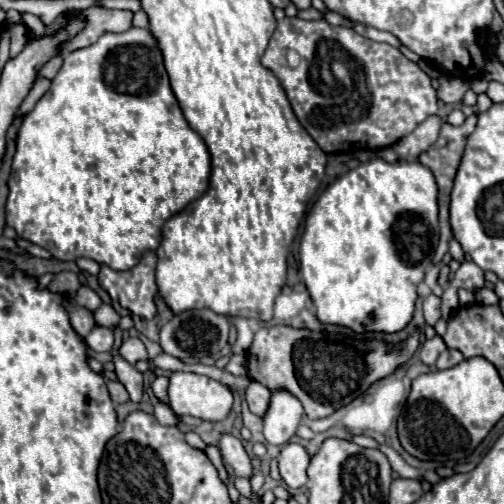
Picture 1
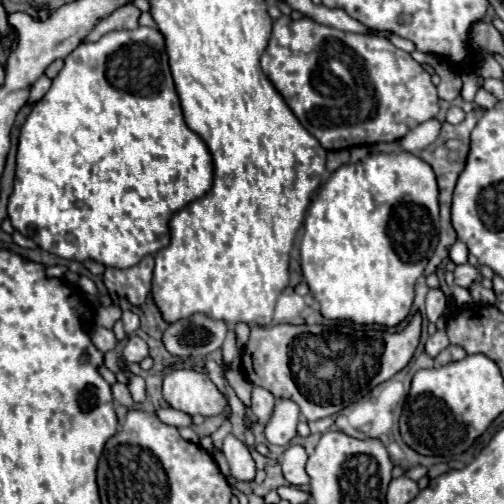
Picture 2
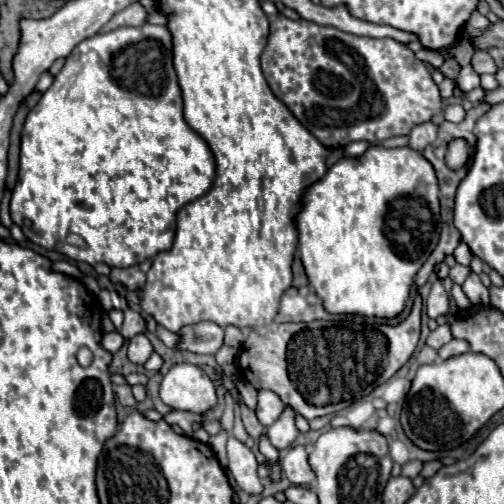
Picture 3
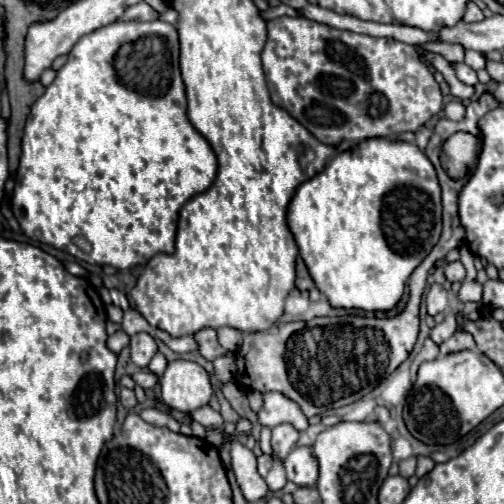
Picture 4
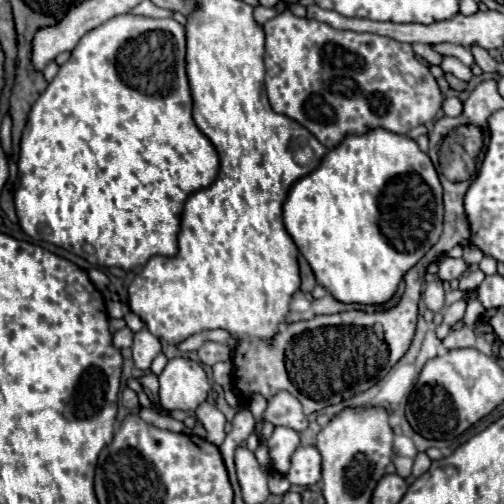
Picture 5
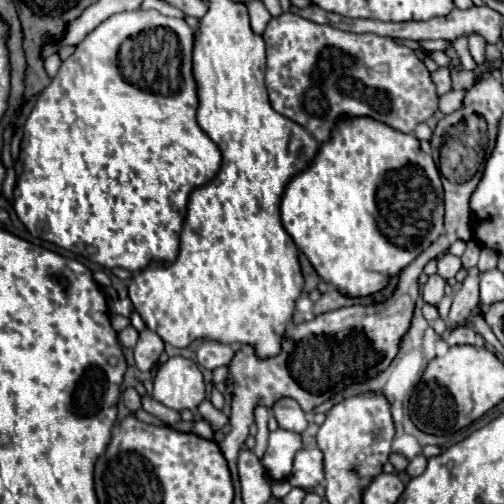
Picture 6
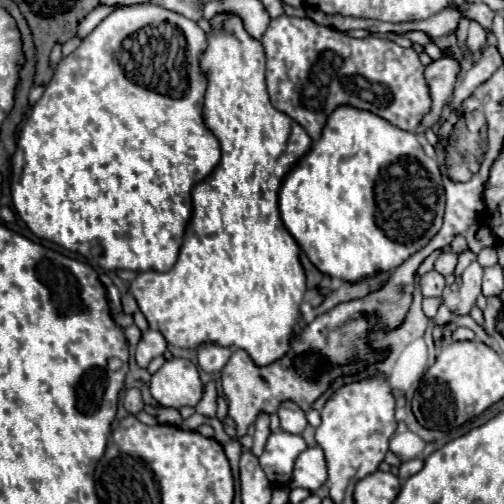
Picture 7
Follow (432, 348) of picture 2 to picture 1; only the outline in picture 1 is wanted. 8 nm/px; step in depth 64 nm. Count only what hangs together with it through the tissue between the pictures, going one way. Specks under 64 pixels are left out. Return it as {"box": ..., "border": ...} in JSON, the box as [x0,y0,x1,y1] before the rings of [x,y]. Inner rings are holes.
{"box":[418,334,446,366],"border":[[[436,334],[432,340],[426,340],[426,342],[420,346],[418,358],[420,358],[422,364],[432,366],[432,364],[436,362],[436,358],[440,356],[440,352],[444,352],[444,350],[446,350],[446,344],[444,344],[444,340]]]}

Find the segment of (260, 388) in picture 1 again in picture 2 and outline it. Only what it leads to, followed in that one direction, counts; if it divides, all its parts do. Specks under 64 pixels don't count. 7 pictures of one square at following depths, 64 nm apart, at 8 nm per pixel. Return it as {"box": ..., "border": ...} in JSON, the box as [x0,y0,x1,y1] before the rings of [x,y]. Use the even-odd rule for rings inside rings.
{"box":[250,386,276,424],"border":[[[254,386],[250,410],[252,410],[252,414],[254,414],[262,424],[268,422],[268,418],[270,418],[270,414],[272,414],[272,408],[274,408],[274,400],[276,400],[276,398],[274,398],[266,388]]]}

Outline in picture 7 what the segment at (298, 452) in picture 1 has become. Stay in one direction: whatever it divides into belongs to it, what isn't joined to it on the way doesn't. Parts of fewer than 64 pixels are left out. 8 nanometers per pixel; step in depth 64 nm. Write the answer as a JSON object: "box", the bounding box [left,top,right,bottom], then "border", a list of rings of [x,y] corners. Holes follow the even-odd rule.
{"box":[290,448,326,492],"border":[[[306,448],[294,464],[294,474],[290,488],[306,488],[310,492],[318,490],[326,482],[326,460],[322,448]]]}

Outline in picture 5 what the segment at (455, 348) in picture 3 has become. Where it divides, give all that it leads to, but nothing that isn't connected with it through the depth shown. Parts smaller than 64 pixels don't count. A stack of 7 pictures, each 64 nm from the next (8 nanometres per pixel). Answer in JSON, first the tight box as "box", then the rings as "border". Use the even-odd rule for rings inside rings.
{"box":[442,326,476,350],"border":[[[458,326],[442,342],[444,342],[444,348],[446,350],[454,350],[454,348],[474,348],[476,334],[468,326]]]}

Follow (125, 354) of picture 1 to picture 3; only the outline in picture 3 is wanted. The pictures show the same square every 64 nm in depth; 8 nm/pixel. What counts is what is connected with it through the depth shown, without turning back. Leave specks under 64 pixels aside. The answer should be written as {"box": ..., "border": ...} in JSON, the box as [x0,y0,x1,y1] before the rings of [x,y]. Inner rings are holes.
{"box":[128,334,154,364],"border":[[[136,334],[134,338],[130,338],[128,342],[128,360],[130,362],[144,364],[152,352],[154,350],[150,350],[150,342],[144,334]]]}

